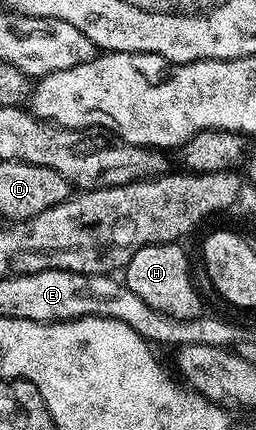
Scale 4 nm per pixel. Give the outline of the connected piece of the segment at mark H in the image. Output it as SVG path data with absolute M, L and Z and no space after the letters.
M177 243L167 245L148 245L126 263L123 280L143 303L151 303L155 311L163 311L175 319L195 319L202 316L201 297L193 286L193 277L189 274L189 257Z

